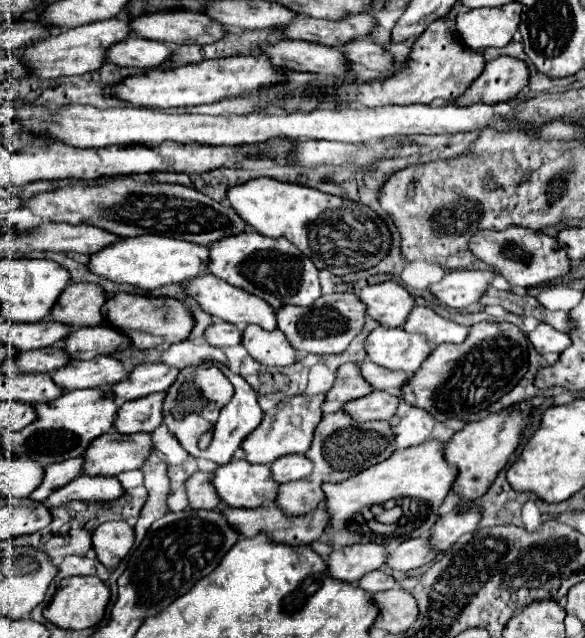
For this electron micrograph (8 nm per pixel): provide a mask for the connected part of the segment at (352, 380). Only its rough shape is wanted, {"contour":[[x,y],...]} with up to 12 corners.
{"contour":[[344,364],[326,392],[340,404],[368,396],[358,364]]}

